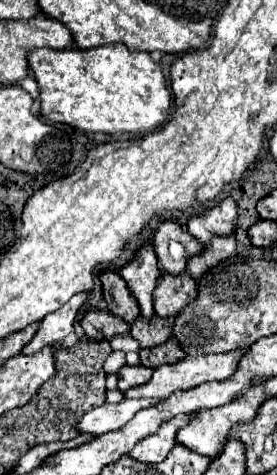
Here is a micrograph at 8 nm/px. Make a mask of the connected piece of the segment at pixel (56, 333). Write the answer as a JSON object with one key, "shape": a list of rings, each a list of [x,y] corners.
{"shape":[[[86,292],[74,294],[62,308],[44,316],[42,326],[38,328],[34,338],[22,348],[22,354],[34,354],[48,344],[60,346],[64,342],[64,338],[72,332],[72,322],[74,322],[74,318],[84,302],[86,302]]]}

